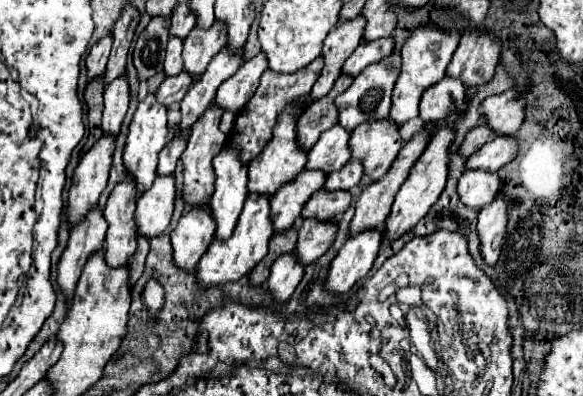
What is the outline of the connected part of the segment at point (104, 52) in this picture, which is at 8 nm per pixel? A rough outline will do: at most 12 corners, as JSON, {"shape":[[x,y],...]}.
{"shape":[[111,36],[97,42],[87,56],[87,80],[103,76]]}

